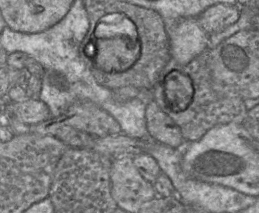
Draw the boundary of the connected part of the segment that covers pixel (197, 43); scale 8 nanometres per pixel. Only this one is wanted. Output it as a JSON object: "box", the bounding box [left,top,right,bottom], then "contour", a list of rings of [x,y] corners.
{"box":[169,18,209,65],"contour":[[[197,18],[178,22],[169,37],[170,55],[180,65],[186,65],[209,48],[209,34],[200,26]]]}

